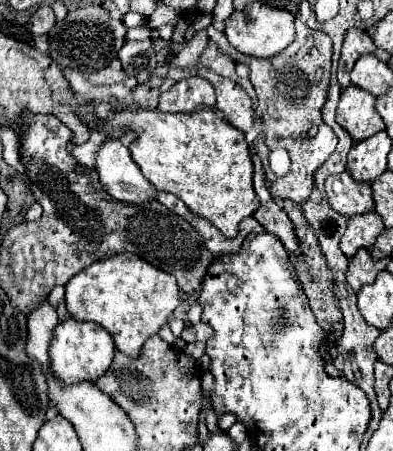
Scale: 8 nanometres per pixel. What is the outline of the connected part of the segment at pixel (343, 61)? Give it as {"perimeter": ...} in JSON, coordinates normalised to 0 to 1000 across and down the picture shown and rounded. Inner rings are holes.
{"perimeter":[[[924,64],[883,69],[878,91],[873,91],[873,109],[868,109],[868,131],[863,131],[863,157],[858,157],[858,175],[863,175],[873,197],[893,188],[888,162],[893,162],[903,135],[919,122],[949,118],[949,113],[954,113],[954,95],[934,69],[924,69]]]}

